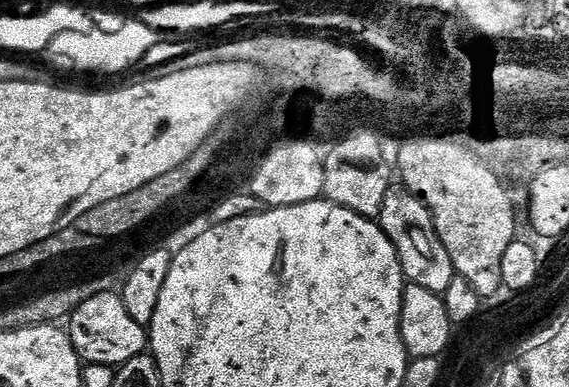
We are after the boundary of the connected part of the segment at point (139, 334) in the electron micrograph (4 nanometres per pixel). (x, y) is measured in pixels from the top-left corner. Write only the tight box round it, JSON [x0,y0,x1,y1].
[67,289,149,369]

